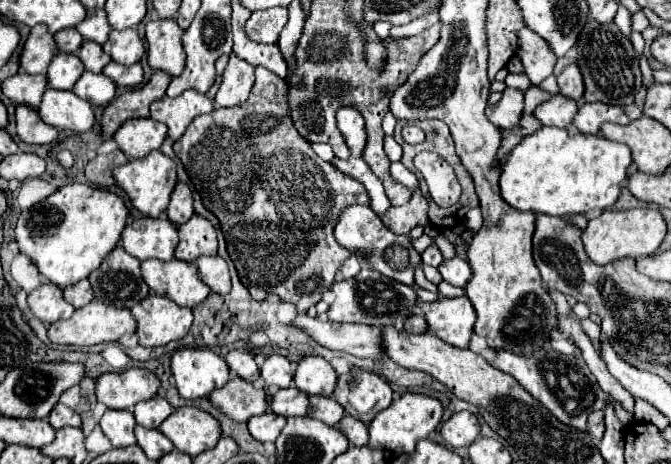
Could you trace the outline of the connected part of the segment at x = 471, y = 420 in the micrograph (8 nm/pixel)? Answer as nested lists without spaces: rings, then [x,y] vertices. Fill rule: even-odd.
[[[456,412],[442,424],[442,438],[450,448],[470,446],[480,434],[480,422],[472,412]]]

